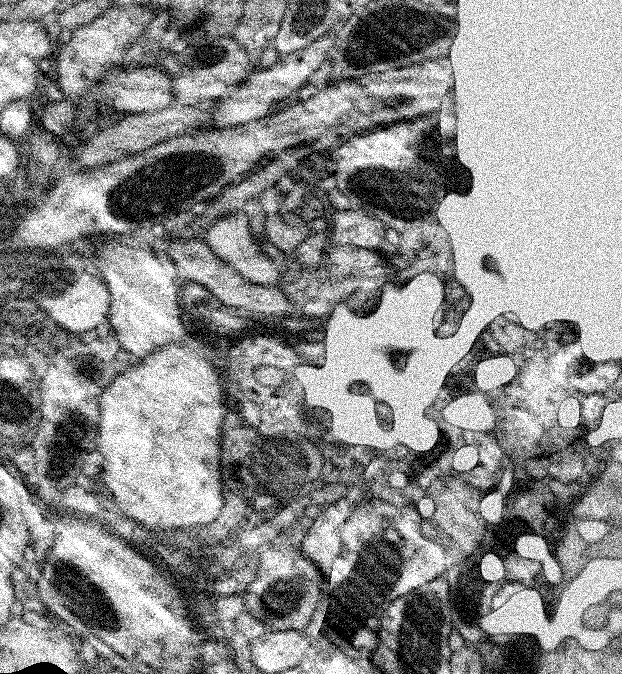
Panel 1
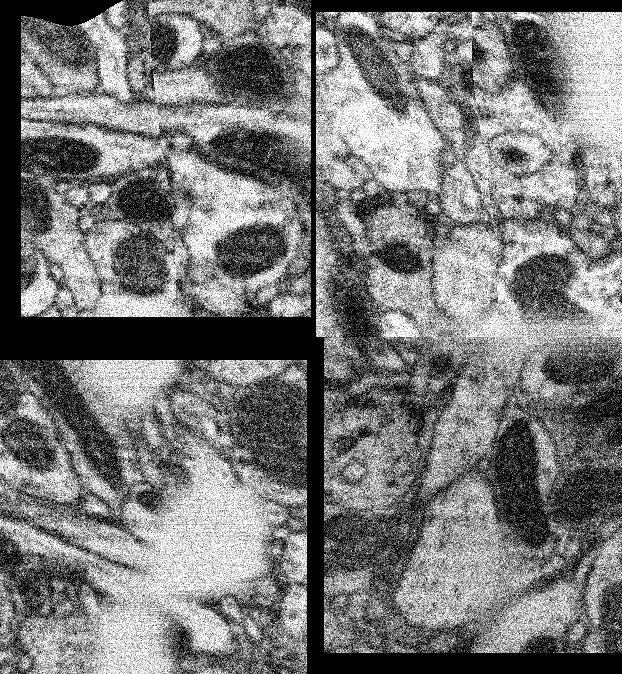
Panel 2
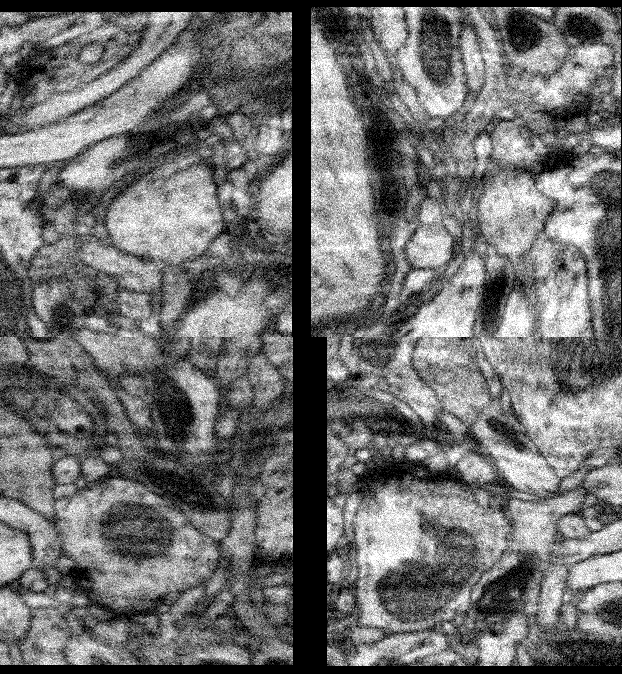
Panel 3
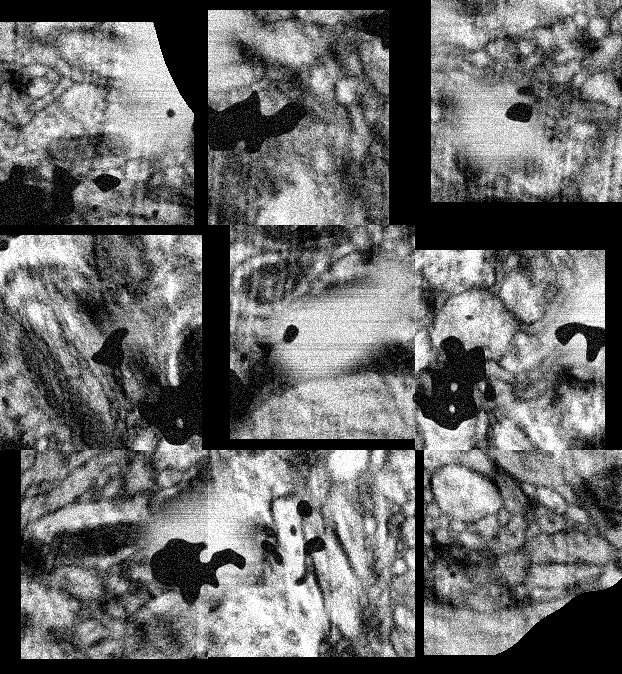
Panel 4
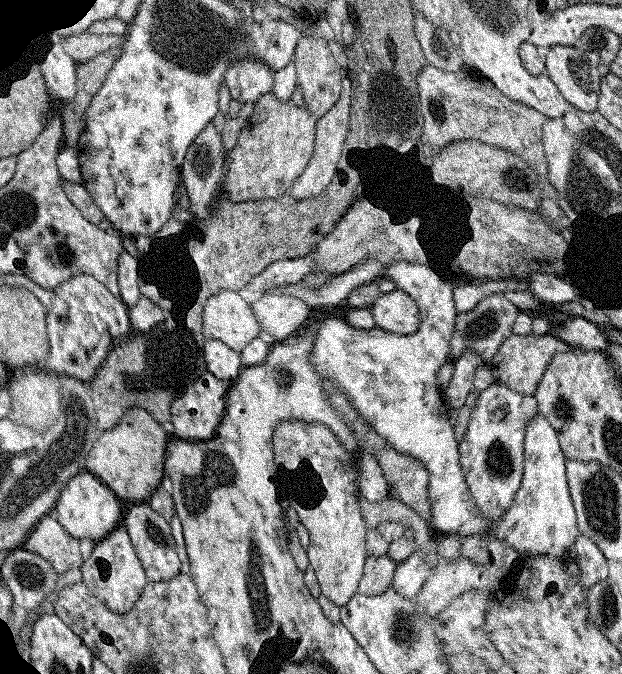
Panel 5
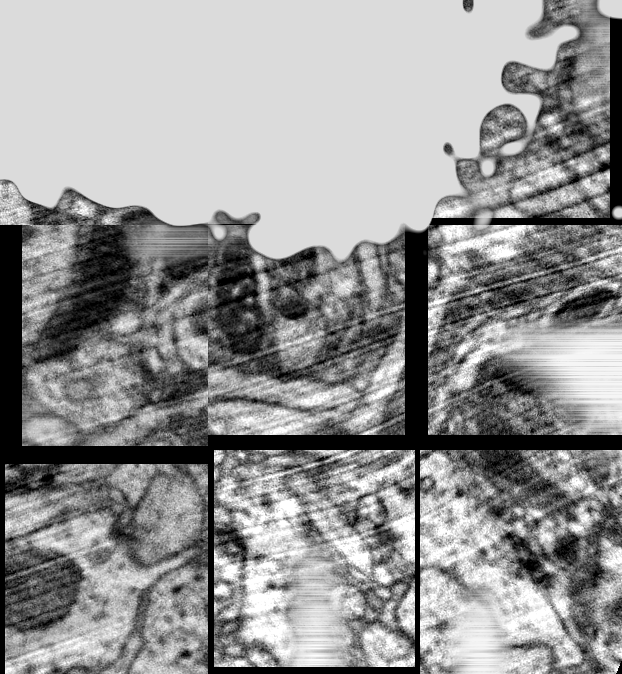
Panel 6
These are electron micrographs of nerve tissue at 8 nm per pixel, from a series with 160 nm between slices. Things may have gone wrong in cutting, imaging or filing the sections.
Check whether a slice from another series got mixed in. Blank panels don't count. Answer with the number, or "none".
5

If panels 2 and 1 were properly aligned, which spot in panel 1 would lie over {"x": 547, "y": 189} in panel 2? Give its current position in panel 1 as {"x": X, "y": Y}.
{"x": 379, "y": 464}

